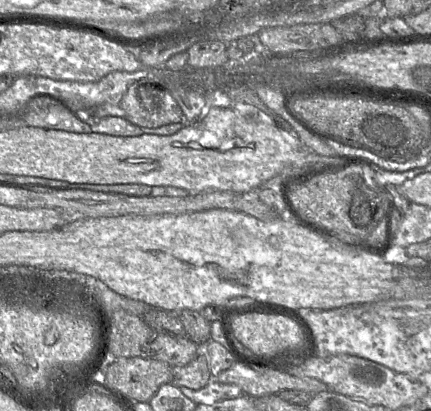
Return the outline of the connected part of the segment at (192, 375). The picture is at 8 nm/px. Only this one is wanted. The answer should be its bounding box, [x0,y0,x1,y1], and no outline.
[172,344,212,390]

